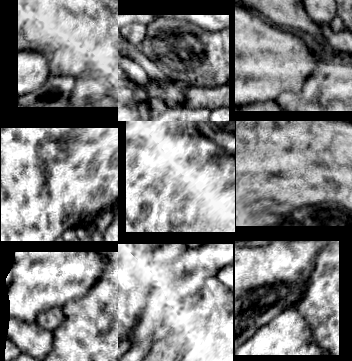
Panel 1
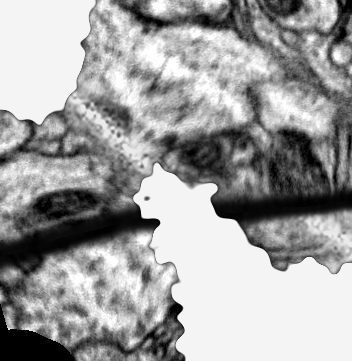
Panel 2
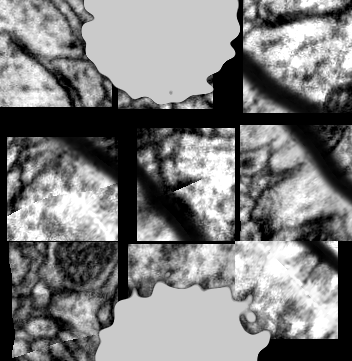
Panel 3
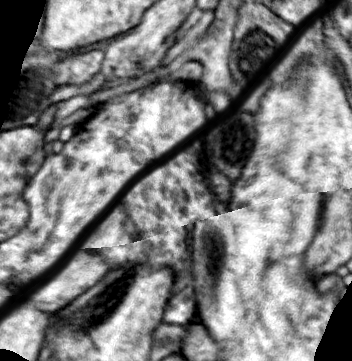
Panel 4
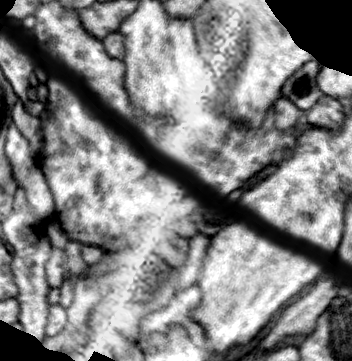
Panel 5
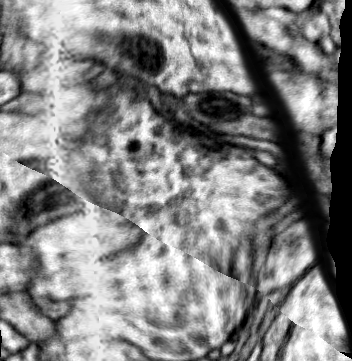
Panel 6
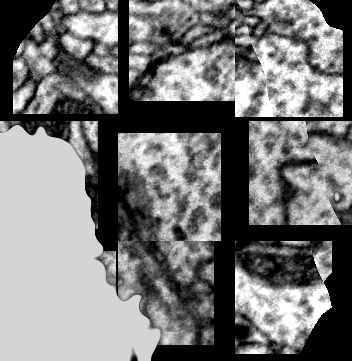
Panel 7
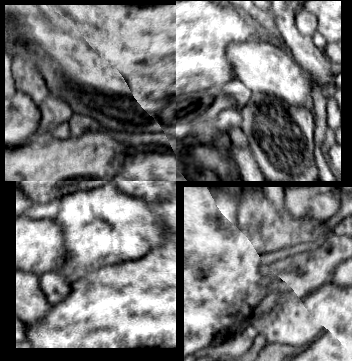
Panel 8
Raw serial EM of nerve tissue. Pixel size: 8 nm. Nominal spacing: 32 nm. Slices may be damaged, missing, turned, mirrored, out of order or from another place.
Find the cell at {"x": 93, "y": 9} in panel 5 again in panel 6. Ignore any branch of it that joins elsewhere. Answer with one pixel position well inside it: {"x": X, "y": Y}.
{"x": 28, "y": 320}

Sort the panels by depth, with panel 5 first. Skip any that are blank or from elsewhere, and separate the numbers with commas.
5, 1, 7, 4, 6, 3, 2, 8

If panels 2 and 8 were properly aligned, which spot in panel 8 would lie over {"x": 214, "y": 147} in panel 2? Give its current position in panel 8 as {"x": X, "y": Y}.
{"x": 194, "y": 100}

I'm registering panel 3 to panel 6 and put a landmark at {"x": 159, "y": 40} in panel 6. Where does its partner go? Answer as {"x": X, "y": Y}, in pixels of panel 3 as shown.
{"x": 338, "y": 87}

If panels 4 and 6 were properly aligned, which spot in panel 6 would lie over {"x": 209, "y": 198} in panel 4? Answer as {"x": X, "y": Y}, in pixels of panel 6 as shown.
{"x": 161, "y": 117}

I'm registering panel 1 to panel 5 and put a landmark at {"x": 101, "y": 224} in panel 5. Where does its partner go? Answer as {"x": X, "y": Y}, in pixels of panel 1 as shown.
{"x": 127, "y": 108}

